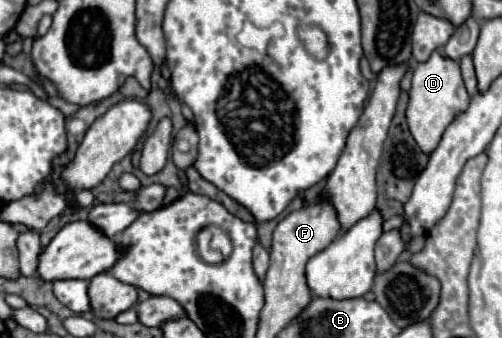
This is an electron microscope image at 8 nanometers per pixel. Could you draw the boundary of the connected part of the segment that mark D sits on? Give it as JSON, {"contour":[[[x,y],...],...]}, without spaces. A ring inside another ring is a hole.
{"contour":[[[434,51],[428,57],[428,61],[418,63],[414,67],[406,119],[408,119],[410,133],[414,135],[416,143],[422,147],[422,151],[426,151],[426,153],[434,151],[434,147],[440,143],[448,123],[452,123],[454,117],[468,107],[468,103],[470,103],[470,95],[464,87],[464,79],[460,75],[458,61],[446,59],[440,51]]]}

